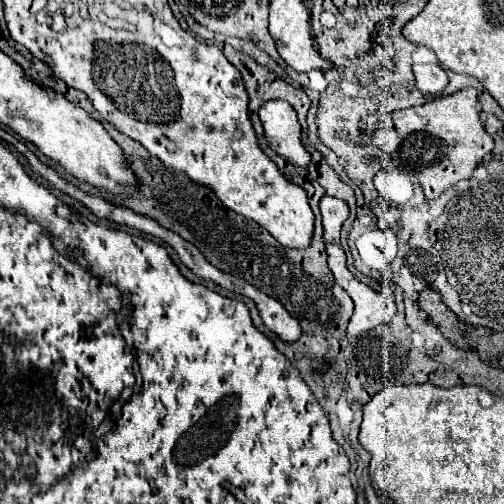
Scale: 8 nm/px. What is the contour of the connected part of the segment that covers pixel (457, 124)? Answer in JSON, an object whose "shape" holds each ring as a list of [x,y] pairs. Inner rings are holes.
{"shape":[[[461,89],[425,105],[385,115],[373,133],[373,143],[391,155],[403,169],[417,175],[427,199],[437,199],[457,181],[469,179],[477,163],[493,149],[493,139],[485,131],[479,113],[477,89]]]}

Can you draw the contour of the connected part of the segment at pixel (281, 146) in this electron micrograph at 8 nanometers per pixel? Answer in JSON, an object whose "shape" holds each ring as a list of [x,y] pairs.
{"shape":[[[263,103],[259,109],[259,119],[263,125],[265,141],[277,155],[297,167],[309,165],[311,155],[301,145],[301,125],[297,121],[295,109],[289,103]]]}

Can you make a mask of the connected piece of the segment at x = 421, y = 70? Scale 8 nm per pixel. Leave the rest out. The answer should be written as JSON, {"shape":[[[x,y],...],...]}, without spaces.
{"shape":[[[415,63],[413,65],[413,73],[415,73],[415,85],[417,85],[417,89],[421,93],[437,95],[449,83],[447,73],[439,65],[421,65],[421,63]]]}

